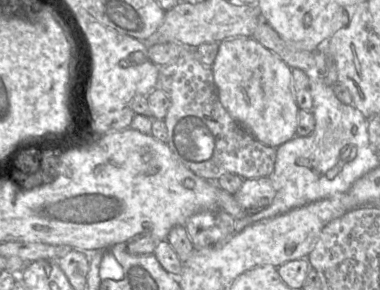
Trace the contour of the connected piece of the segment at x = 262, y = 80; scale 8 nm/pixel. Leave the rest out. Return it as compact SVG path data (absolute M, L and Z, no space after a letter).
M235 37L233 39L226 39L219 43L219 50L216 56L216 59L211 67L214 77L214 82L217 88L217 94L219 100L229 115L236 120L244 129L246 129L251 135L256 138L261 143L277 148L281 144L291 140L296 135L296 128L298 125L298 112L300 108L297 106L297 103L294 98L294 91L292 88L292 68L290 68L283 60L276 56L269 49L264 47L253 37Z

